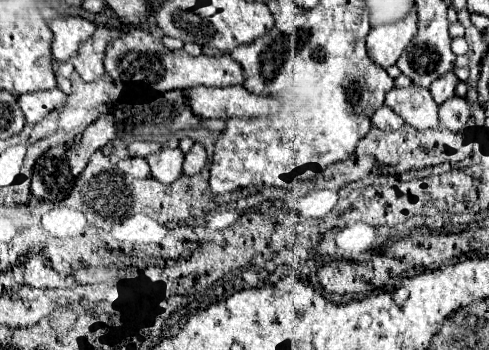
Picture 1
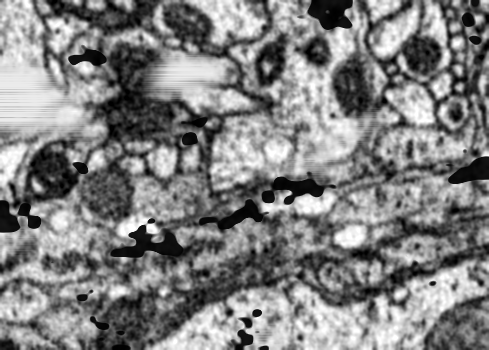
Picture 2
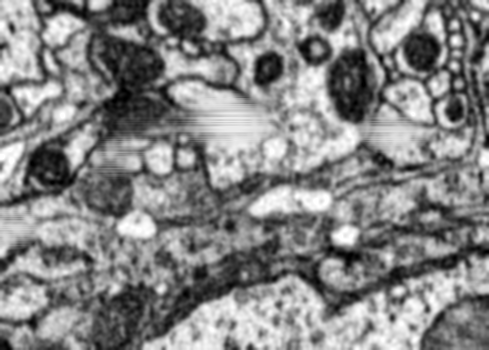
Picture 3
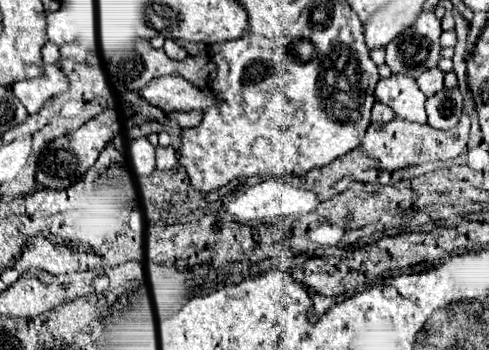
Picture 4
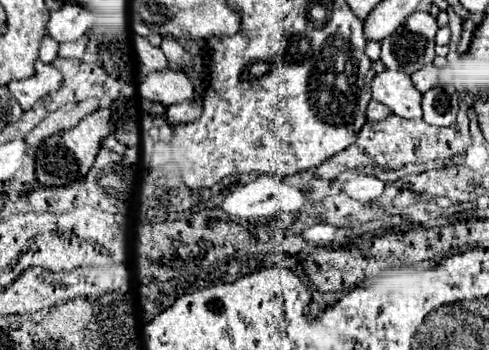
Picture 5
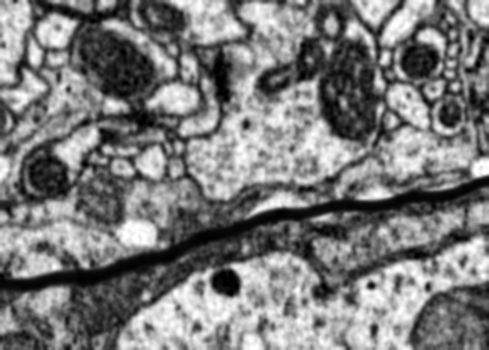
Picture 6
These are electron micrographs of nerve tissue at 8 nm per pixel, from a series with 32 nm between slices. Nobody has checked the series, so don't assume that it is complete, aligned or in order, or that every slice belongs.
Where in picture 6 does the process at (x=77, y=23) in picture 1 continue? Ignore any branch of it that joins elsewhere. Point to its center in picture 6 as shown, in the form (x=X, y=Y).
(x=57, y=31)

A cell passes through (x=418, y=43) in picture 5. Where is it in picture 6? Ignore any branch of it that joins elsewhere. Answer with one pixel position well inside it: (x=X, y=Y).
(x=414, y=65)

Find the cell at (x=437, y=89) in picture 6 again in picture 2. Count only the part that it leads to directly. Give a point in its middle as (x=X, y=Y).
(x=440, y=88)

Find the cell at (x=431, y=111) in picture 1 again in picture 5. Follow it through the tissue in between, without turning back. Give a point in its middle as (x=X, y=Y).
(x=393, y=88)

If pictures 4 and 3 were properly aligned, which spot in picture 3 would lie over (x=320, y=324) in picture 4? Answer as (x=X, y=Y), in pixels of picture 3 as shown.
(x=332, y=322)

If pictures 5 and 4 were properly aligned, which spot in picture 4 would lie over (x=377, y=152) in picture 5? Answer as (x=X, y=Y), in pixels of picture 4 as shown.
(x=381, y=152)

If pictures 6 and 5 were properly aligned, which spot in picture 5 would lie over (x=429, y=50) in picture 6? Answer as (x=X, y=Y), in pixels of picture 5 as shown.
(x=417, y=35)

